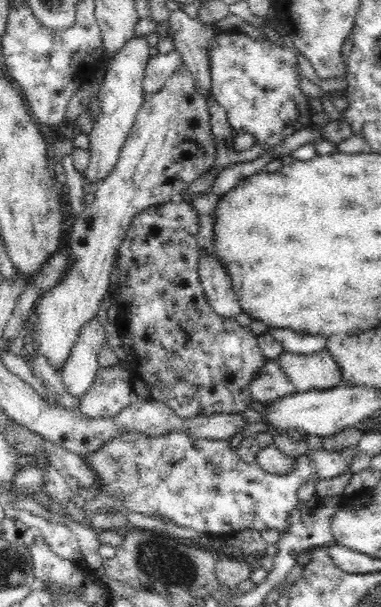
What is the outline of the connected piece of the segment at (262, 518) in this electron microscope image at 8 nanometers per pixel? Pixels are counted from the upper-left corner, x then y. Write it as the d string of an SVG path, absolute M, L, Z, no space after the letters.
M170 430L168 434L149 435L142 433L117 434L101 449L86 455L90 468L98 475L98 490L94 493L115 496L129 512L145 516L160 514L171 523L207 533L210 537L228 537L244 528L255 530L277 529L282 535L288 527L288 514L297 506L298 489L303 483L321 481L339 476L349 469L349 464L359 453L358 446L335 452L314 450L297 458L293 472L289 474L267 473L257 463L248 463L237 455L229 440L208 440L187 435L183 430Z

